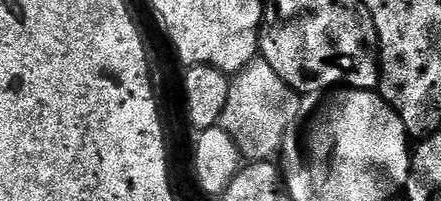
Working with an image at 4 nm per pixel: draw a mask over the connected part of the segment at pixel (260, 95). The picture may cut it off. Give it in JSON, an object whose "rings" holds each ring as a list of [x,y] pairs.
{"rings":[[[256,58],[244,70],[233,73],[220,127],[236,142],[243,161],[273,161],[282,151],[287,132],[291,131],[290,123],[298,116],[298,100],[299,93],[289,88],[266,60]]]}

